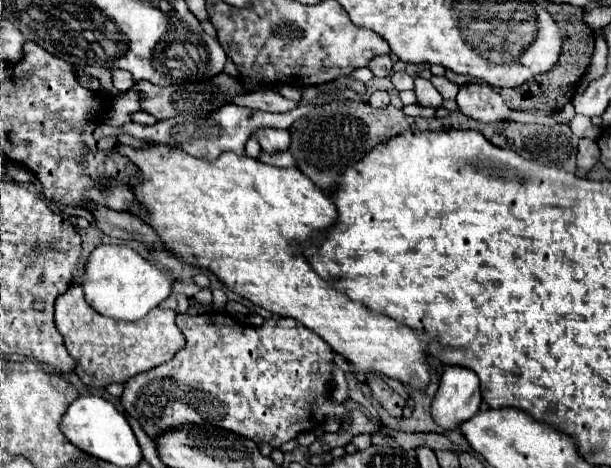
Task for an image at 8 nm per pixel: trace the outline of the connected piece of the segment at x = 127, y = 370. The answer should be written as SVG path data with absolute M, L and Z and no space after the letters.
M74 284L70 286L62 296L58 296L56 300L56 312L54 312L54 320L56 320L56 328L64 338L64 344L70 352L70 356L76 362L76 374L80 376L80 380L86 386L96 386L96 388L104 388L112 382L126 382L128 378L146 372L150 368L156 368L168 360L174 358L174 354L186 344L184 342L184 334L178 330L176 322L176 312L172 310L164 310L164 308L154 308L146 314L146 318L140 318L136 322L122 322L122 320L112 320L106 318L102 314L98 314L86 300L84 300L84 290L82 284Z

